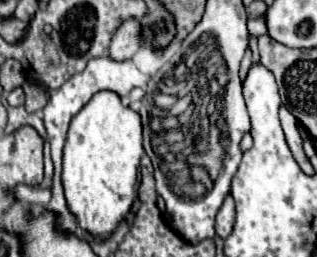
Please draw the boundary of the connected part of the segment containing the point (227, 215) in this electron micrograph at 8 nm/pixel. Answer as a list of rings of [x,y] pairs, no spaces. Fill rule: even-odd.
[[[228,194],[222,208],[216,214],[216,234],[226,238],[232,232],[232,224],[234,224],[234,198],[232,194]]]

